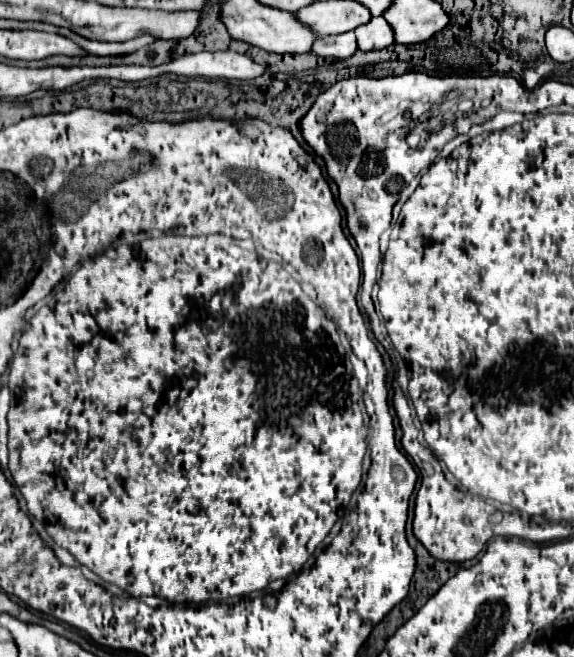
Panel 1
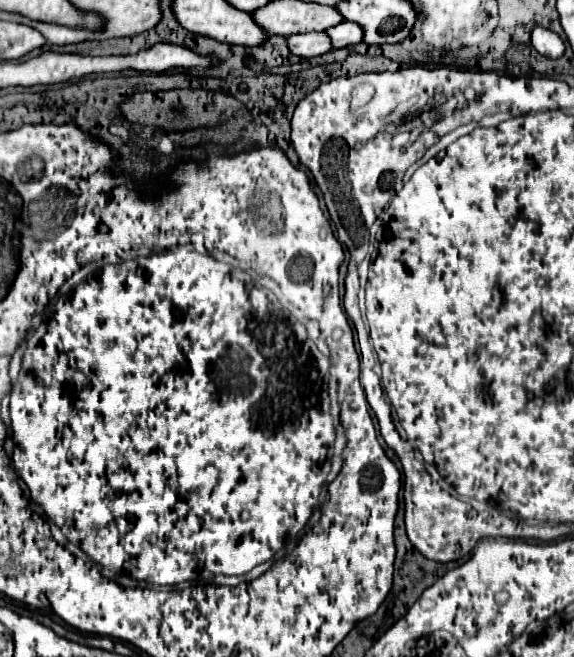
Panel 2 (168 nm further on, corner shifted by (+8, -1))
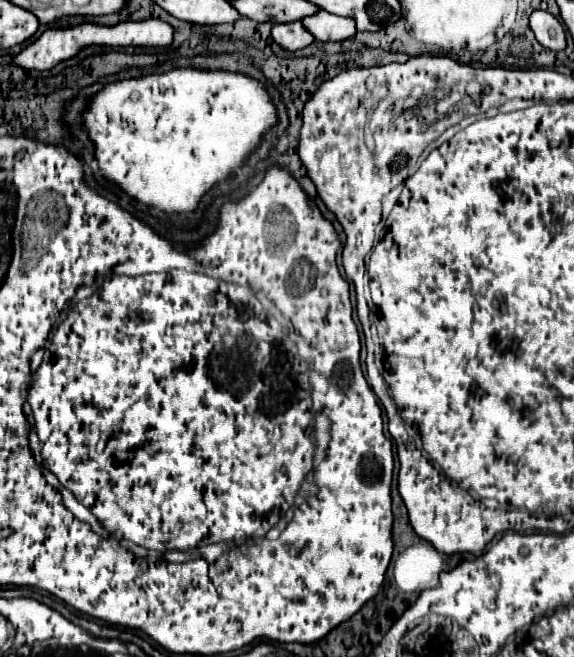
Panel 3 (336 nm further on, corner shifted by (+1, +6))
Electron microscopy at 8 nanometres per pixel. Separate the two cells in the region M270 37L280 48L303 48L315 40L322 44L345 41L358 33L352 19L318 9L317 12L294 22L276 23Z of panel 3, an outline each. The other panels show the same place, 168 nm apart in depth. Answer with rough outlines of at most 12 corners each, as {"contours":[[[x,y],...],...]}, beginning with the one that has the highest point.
{"contours":[[[318,9],[300,20],[322,44],[358,33],[352,19]],[[301,21],[276,23],[270,37],[280,48],[314,41]]]}

